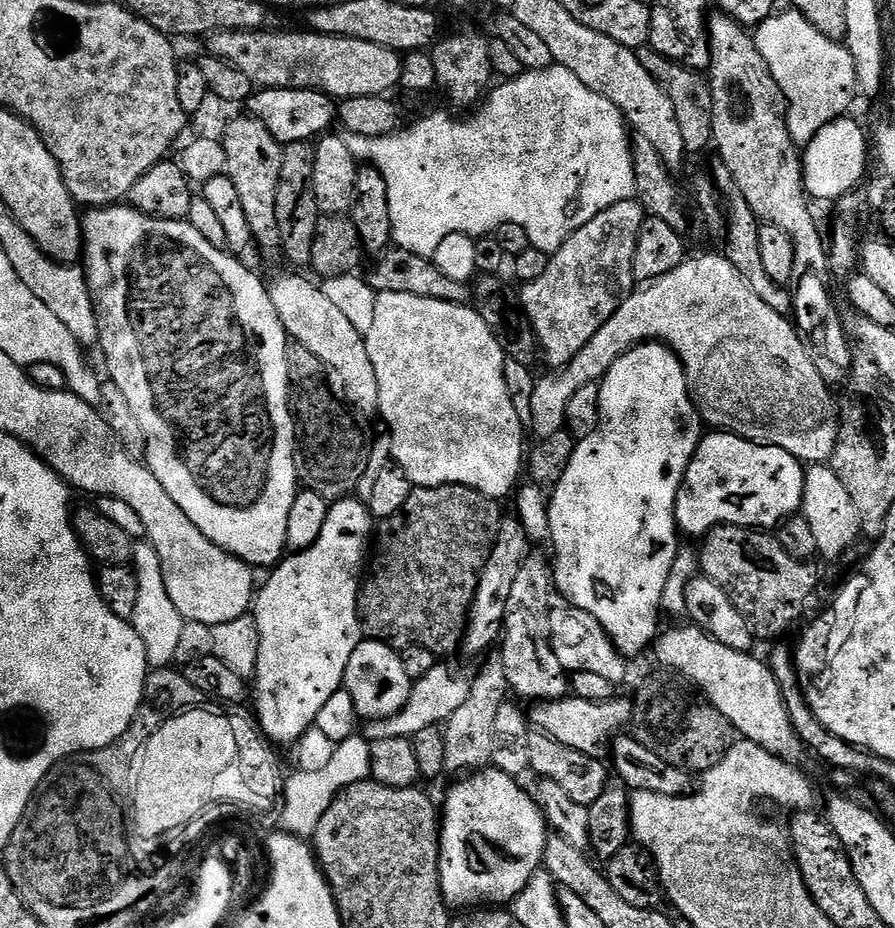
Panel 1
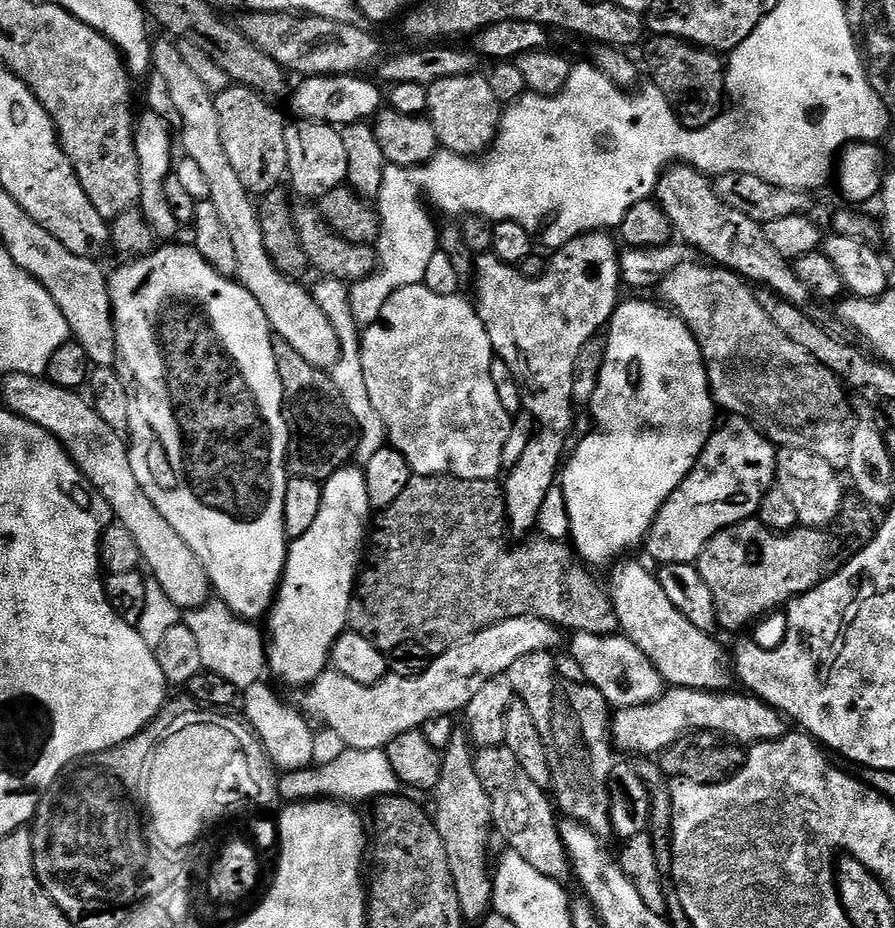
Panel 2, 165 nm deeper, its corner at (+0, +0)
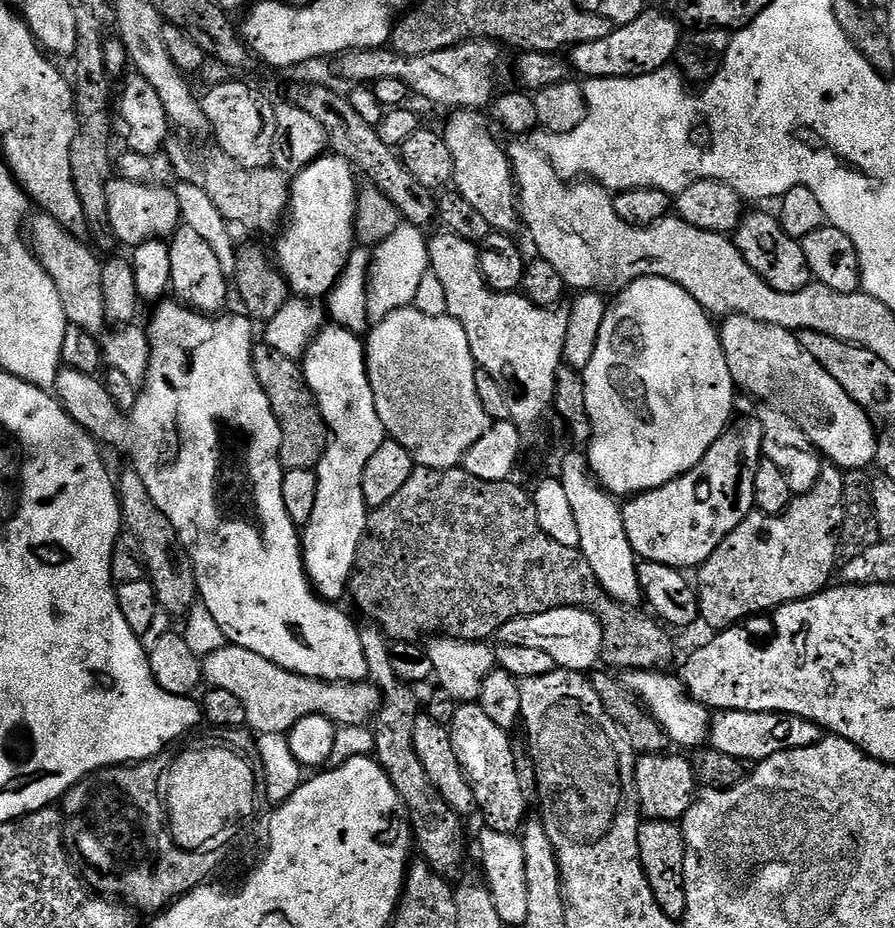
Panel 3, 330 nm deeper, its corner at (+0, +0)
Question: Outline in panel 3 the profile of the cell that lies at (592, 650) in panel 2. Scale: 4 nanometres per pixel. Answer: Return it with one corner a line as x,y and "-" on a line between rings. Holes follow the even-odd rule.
664,670
654,672
630,672
625,671
622,676
622,682
628,687
628,691
636,695
636,699
651,712
662,726
662,730
668,735
669,741
676,744
680,750
695,750
701,746
707,745
712,731
713,713
709,708
693,700
688,695
683,683
676,680

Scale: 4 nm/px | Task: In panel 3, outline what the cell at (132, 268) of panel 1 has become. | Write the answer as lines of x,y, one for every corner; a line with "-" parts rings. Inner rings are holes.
160,302
155,305
155,308
157,307
156,313
153,314
152,321
146,324
150,362
148,363
148,373
136,398
136,405
132,407
131,412
127,414
121,412
117,404
100,404
98,397
87,396
82,389
76,388
73,381
68,378
64,378
64,392
54,392
56,399
63,404
64,409
70,414
70,418
74,418
74,422
86,425
88,431
96,437
97,441
103,442
105,445
107,445
106,443
113,444
116,448
132,448
128,452
129,458
132,459
132,468
140,475
140,480
144,483
144,488
149,494
147,497
156,504
157,511
166,514
166,518
170,518
182,546
188,551
188,556
192,560
192,569
196,571
199,603
204,604
206,609
210,610
210,614
214,616
215,622
218,622
218,626
221,627
222,634
229,645
245,648
254,654
262,654
262,658
266,658
294,674
302,674
306,678
333,682
367,681
366,656
363,654
359,638
360,628
346,613
339,612
336,609
339,607
335,603
321,600
316,595
308,579
308,574
304,571
301,533
298,531
297,525
290,522
290,514
286,514
286,502
282,502
282,482
286,471
284,465
280,463
282,434
278,422
274,418
274,410
270,406
268,393
262,390
252,365
253,321
244,314
239,314
240,316
212,315
197,312
179,302
164,303
-
91,412
93,420
89,422
88,415

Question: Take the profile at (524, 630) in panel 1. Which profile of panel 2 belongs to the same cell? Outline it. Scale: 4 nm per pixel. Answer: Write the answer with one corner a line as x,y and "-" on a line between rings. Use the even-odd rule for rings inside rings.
552,652
526,654
510,666
506,675
513,693
526,702
526,710
530,710
530,718
542,738
550,762
550,792
555,807
567,819
582,822
596,836
611,837
608,779
614,763
614,745
610,735
608,701
601,697
594,685
566,682
566,678
558,675

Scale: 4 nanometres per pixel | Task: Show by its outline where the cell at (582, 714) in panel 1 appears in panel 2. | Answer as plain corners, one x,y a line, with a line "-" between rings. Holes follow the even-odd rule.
669,687
653,704
615,709
610,720
612,743
624,752
634,752
638,758
652,758
666,751
689,732
717,732
735,740
741,746
751,746
782,738
786,720
775,708
757,696
731,696
728,690
703,692
697,688

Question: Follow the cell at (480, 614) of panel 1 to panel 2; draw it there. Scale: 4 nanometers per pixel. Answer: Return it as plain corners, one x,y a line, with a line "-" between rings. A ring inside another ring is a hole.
604,230
582,232
575,236
566,246
555,249
547,261
544,272
531,280
520,273
519,267
504,264
491,254
480,254
474,260
474,307
482,318
482,326
486,326
486,334
492,343
494,356
506,362
520,388
523,411
532,415
535,431
532,433
530,446
526,446
522,458
516,465
507,469
502,480
504,501
508,526
517,537
528,538
531,532
537,531
538,510
546,502
546,494
557,487
562,465
566,460
564,447
568,444
568,435
572,432
572,395
574,394
574,362
578,362
578,354
586,342
597,339
599,330
607,329
612,315
621,303
620,274
621,249
616,249
617,241
611,240

